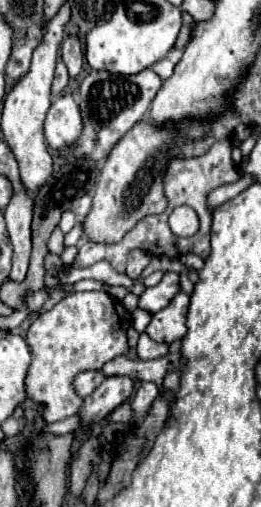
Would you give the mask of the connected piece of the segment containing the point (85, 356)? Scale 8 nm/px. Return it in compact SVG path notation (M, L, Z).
M106 291L70 293L60 299L50 311L42 311L28 329L26 341L32 351L32 365L26 375L26 395L42 405L48 423L64 421L78 413L82 399L74 393L72 381L78 373L100 369L118 355L128 353L126 331L132 325L132 315L118 299Z

